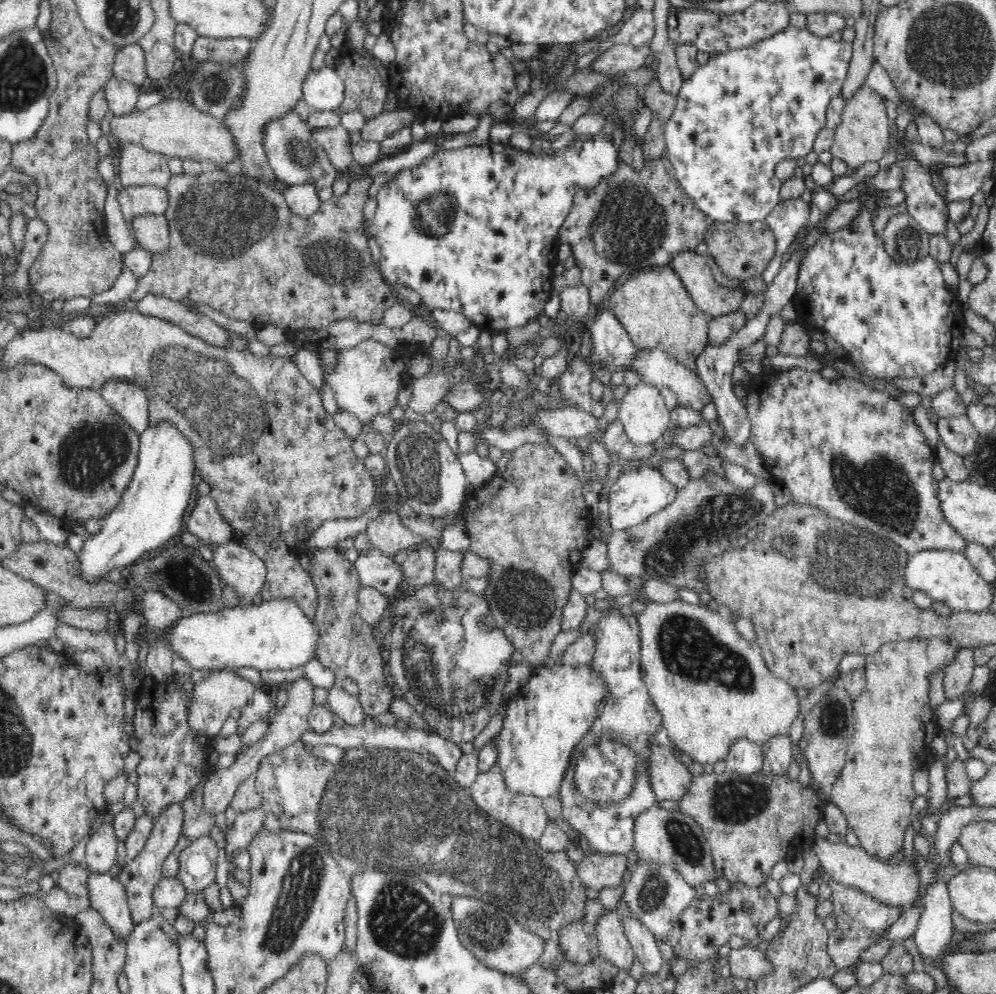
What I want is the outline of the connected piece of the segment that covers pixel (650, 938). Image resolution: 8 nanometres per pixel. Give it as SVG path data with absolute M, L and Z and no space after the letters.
M623 899L617 906L617 912L621 915L624 930L635 957L644 967L645 973L647 976L657 975L664 966L664 961L654 935L638 919L628 917L630 916L629 910L627 910Z

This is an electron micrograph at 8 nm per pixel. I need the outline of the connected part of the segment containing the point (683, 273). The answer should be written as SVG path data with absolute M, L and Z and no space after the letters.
M695 250L674 254L668 265L680 278L696 306L708 317L738 311L742 306L742 299L748 293L745 289L734 289L734 286L727 289L726 286L718 285L706 263L705 255L700 255Z

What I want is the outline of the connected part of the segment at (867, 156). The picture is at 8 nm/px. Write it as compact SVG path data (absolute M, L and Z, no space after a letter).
M864 85L852 98L845 104L841 116L841 124L835 129L834 145L831 154L846 162L850 171L856 170L867 162L878 162L885 155L890 147L890 120L886 115L884 98Z

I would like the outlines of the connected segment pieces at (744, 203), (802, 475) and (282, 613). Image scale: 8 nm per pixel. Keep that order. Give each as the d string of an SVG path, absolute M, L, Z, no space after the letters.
M788 25L784 30L776 32L774 36L762 39L753 46L718 53L711 57L706 64L699 65L688 78L684 79L680 90L678 90L674 110L665 122L663 135L666 140L665 154L674 168L674 175L678 178L682 189L690 195L695 206L716 223L765 221L770 216L770 212L780 204L779 194L782 184L775 176L777 164L785 159L798 161L798 159L805 158L813 152L816 134L826 128L826 110L828 110L828 105L832 102L832 99L841 94L852 57L853 42L848 42L845 39L835 40L832 36L818 37L812 35L806 28Z
M804 370L790 371L763 371L755 375L749 386L746 388L747 395L744 397L748 418L751 423L750 442L758 449L763 457L765 467L770 472L770 479L788 488L792 495L792 500L796 504L808 504L816 509L823 510L824 513L831 514L832 517L839 518L840 521L852 523L859 527L864 527L873 533L884 535L902 547L910 555L917 552L936 549L951 550L965 554L968 542L946 522L942 515L941 507L938 506L938 486L939 482L932 475L932 468L936 463L934 448L928 445L926 436L916 425L913 412L900 403L888 393L874 389L872 385L865 383L858 376L846 377L842 372L838 372L834 378L826 379L820 373L804 372Z
M292 598L270 599L269 601L263 600L261 605L236 605L232 608L226 607L226 610L216 613L192 613L189 616L176 620L176 623L173 623L160 633L152 633L143 621L133 642L141 636L140 641L146 642L150 650L158 642L162 642L162 636L165 636L165 646L171 648L173 657L176 656L184 659L192 667L192 673L201 673L202 670L214 671L215 673L218 671L242 669L288 671L302 667L316 656L319 633L315 628L314 622L315 620L310 619Z

